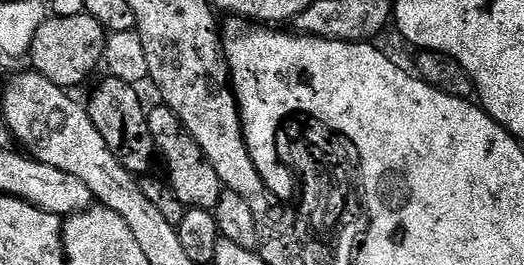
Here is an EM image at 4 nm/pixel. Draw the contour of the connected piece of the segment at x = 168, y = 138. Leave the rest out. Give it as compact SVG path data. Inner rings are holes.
M162 105L153 106L147 112L149 121L149 133L153 133L153 145L158 158L163 158L167 166L167 179L171 182L171 191L175 199L183 209L201 209L202 211L214 212L217 201L225 189L221 177L217 177L213 165L201 153L197 141L181 125L181 121L171 112L168 107Z

